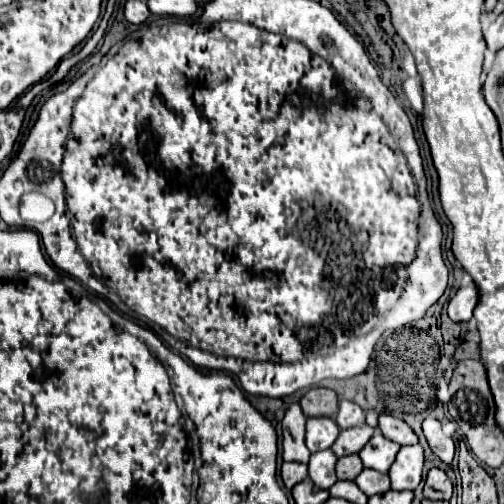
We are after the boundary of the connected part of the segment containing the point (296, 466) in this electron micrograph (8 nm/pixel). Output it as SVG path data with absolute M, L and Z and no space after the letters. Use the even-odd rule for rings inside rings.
M283 462L283 466L281 466L281 478L283 478L283 484L291 490L295 484L299 484L299 482L303 482L307 478L307 464Z

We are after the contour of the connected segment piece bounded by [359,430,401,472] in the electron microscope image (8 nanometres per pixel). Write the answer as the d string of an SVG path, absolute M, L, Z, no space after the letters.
M377 430L375 436L359 452L359 458L363 460L365 468L373 468L377 472L389 472L399 448L401 448L399 444L383 438L383 434Z

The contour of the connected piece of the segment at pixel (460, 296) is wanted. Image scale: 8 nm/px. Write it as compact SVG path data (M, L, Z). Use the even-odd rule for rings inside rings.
M475 284L463 286L457 290L457 294L449 302L449 318L453 322L469 322L473 318L473 308L477 304L477 292Z

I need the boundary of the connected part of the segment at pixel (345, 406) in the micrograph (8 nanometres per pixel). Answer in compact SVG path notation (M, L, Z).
M341 400L335 422L339 424L341 430L353 428L353 426L363 426L365 424L365 410L351 400Z

